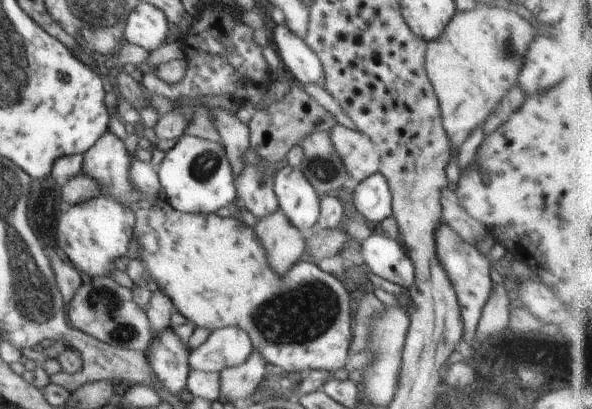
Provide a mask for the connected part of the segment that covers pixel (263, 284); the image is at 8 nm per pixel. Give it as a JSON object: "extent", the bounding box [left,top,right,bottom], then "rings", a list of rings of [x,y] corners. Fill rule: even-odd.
{"extent":[81,131,351,376],"rings":[[[110,131],[105,132],[96,144],[93,144],[87,152],[83,154],[83,166],[81,170],[83,174],[87,174],[89,178],[93,178],[101,190],[103,190],[103,196],[111,196],[115,200],[119,200],[121,204],[125,204],[133,216],[135,216],[135,224],[133,224],[133,234],[131,234],[131,241],[136,242],[139,246],[138,259],[146,266],[145,275],[149,278],[152,287],[163,292],[165,296],[169,296],[175,306],[175,310],[179,312],[188,322],[195,324],[195,327],[202,327],[209,332],[224,328],[225,326],[239,326],[241,330],[245,330],[249,336],[251,336],[251,342],[253,342],[253,349],[257,350],[261,356],[265,356],[267,363],[273,364],[281,371],[281,376],[287,376],[291,374],[299,374],[302,370],[321,370],[323,372],[333,374],[340,368],[344,368],[349,361],[349,346],[351,343],[351,308],[350,308],[350,294],[345,290],[340,280],[333,275],[323,272],[321,268],[312,264],[311,260],[307,257],[300,259],[297,264],[285,272],[285,276],[277,276],[273,272],[273,268],[269,266],[267,262],[267,256],[265,256],[265,250],[261,246],[261,242],[258,242],[257,234],[254,232],[253,227],[245,225],[240,220],[235,218],[223,218],[223,216],[217,216],[217,214],[186,214],[175,210],[161,191],[153,196],[147,196],[138,191],[133,185],[130,177],[130,165],[132,161],[131,150],[126,150],[123,140],[120,140]]]}

